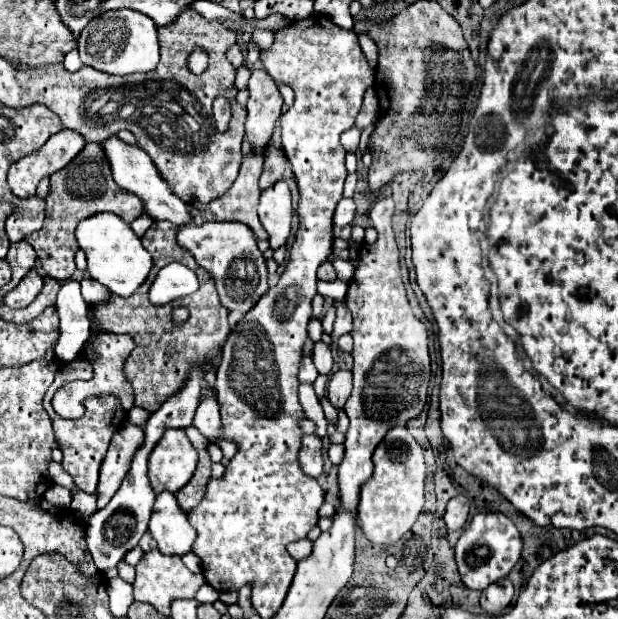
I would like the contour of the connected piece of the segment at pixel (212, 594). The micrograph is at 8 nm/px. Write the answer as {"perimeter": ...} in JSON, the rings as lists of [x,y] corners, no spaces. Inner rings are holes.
{"perimeter":[[[208,584],[202,585],[197,591],[196,599],[200,603],[214,603],[219,599],[219,592]]]}

